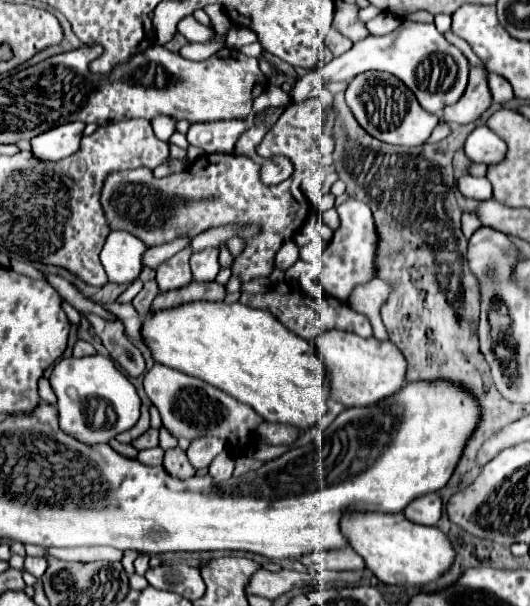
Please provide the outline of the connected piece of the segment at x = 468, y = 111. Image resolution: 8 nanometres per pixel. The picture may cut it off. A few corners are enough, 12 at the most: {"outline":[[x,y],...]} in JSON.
{"outline":[[470,67],[458,103],[444,109],[444,121],[466,125],[492,103],[484,67]]}

